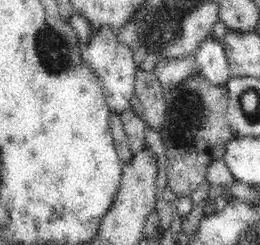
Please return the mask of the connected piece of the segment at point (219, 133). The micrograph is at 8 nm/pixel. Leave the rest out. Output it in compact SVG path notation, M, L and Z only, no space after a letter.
M193 73L185 77L178 87L165 92L165 103L166 116L160 134L166 151L167 185L177 199L190 197L206 182L208 165L224 157L225 143L231 139L232 131L226 117L227 84L211 85L202 74Z

